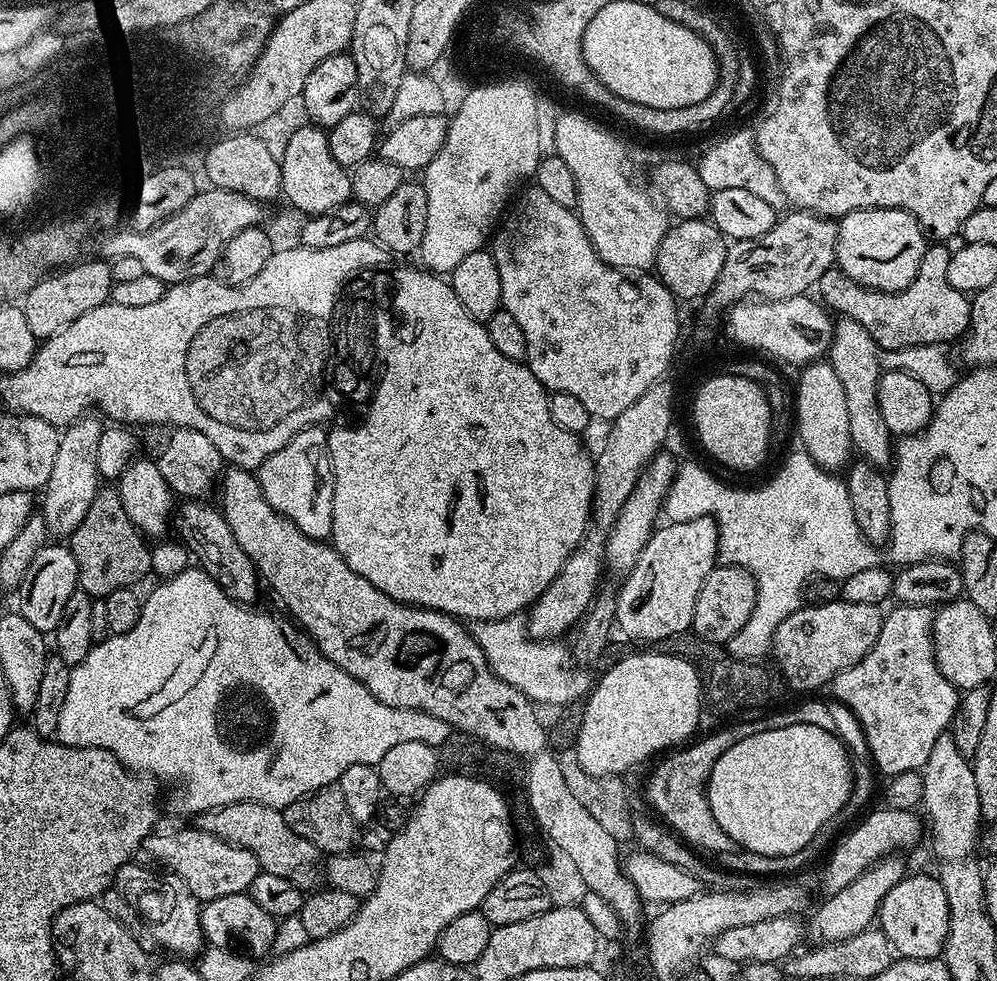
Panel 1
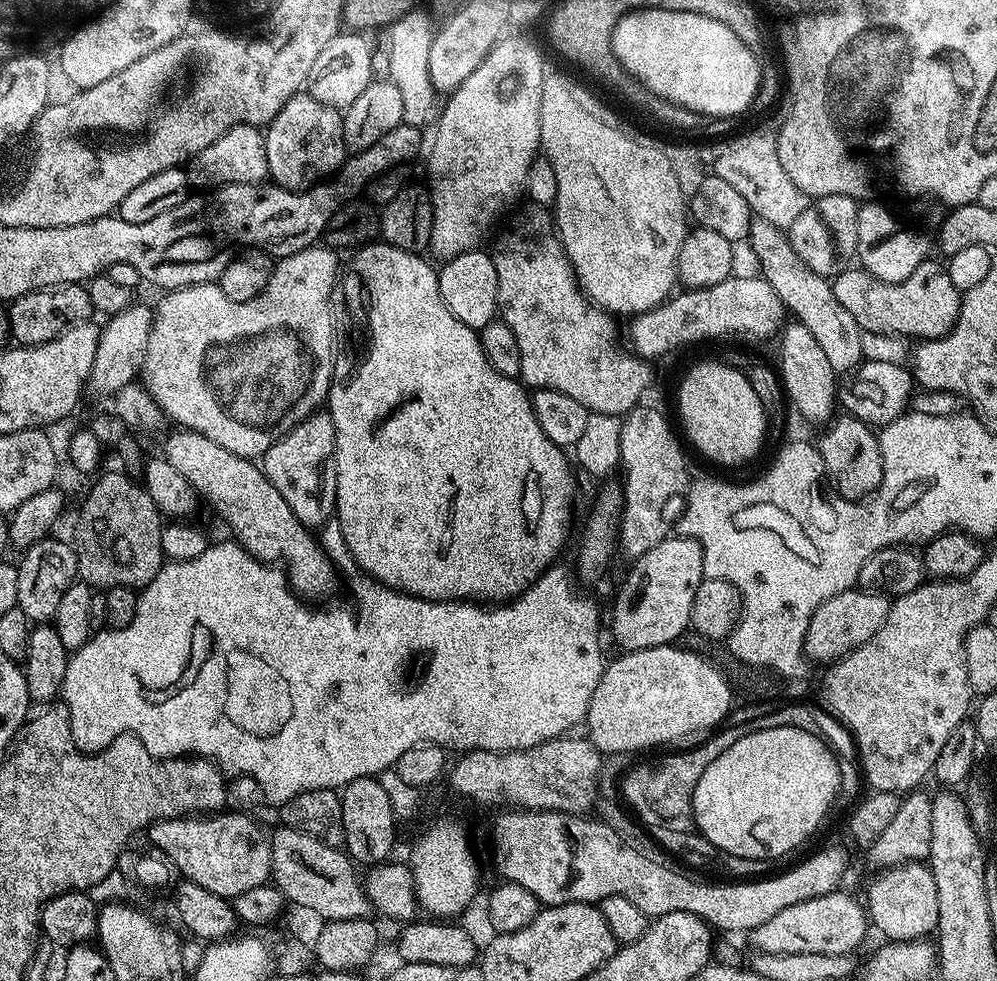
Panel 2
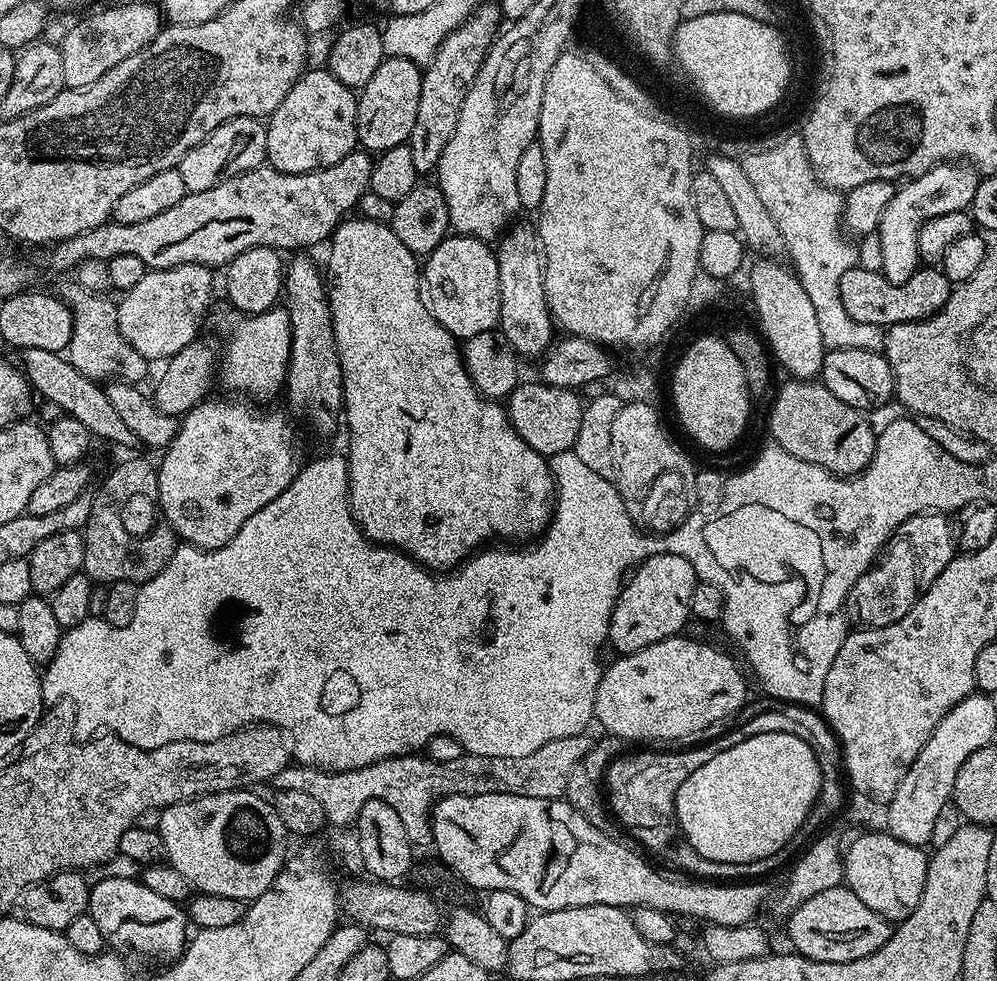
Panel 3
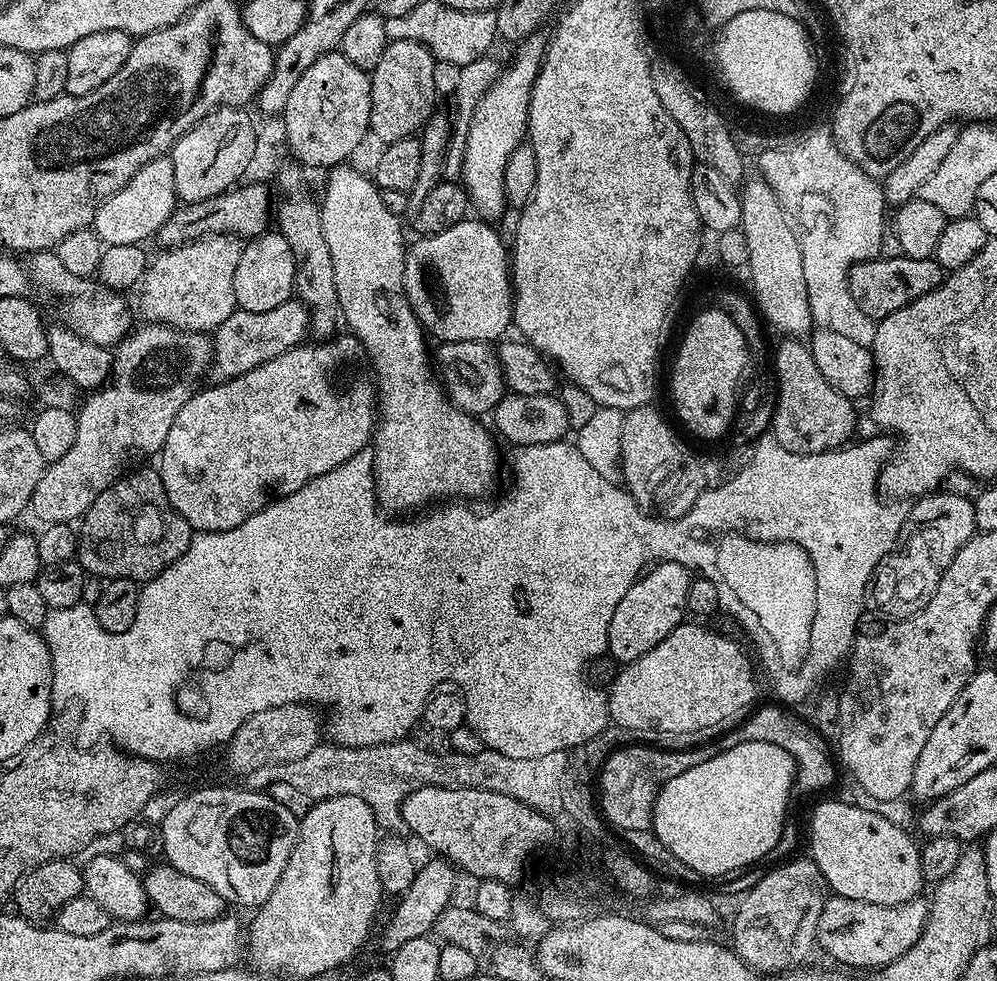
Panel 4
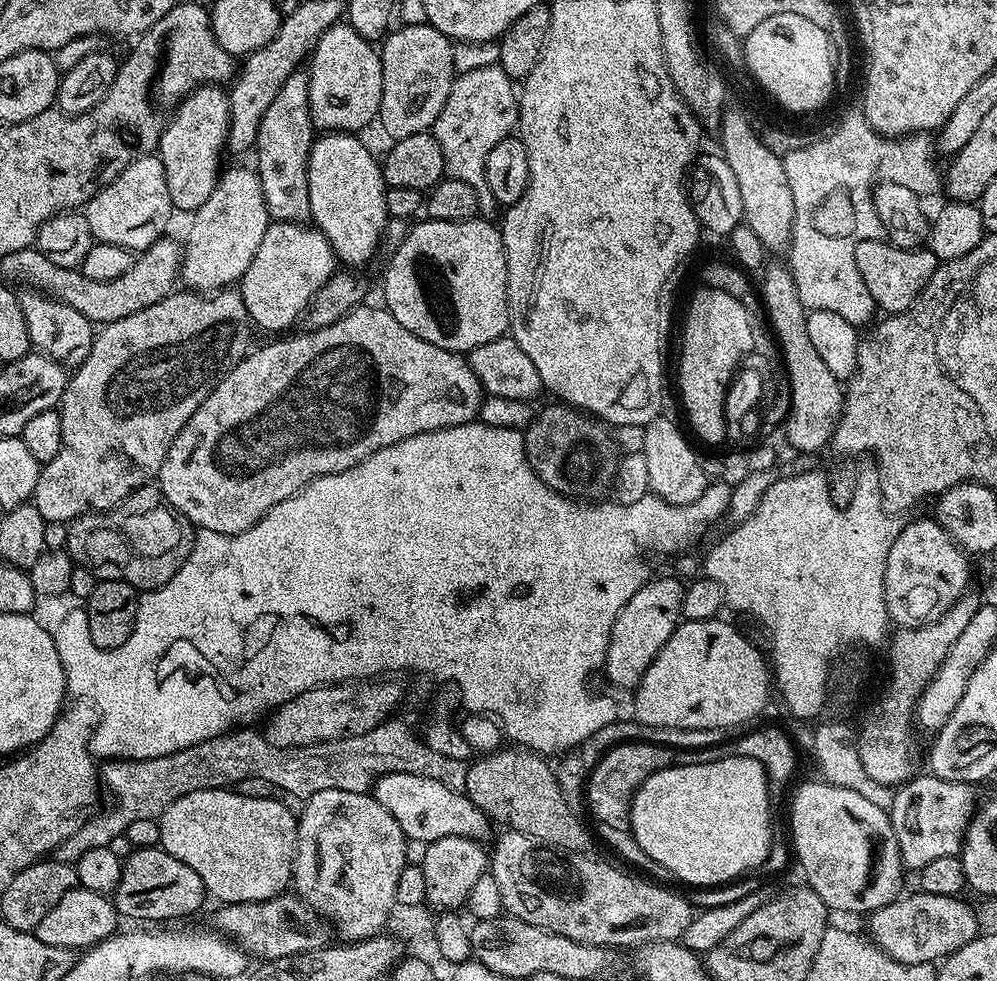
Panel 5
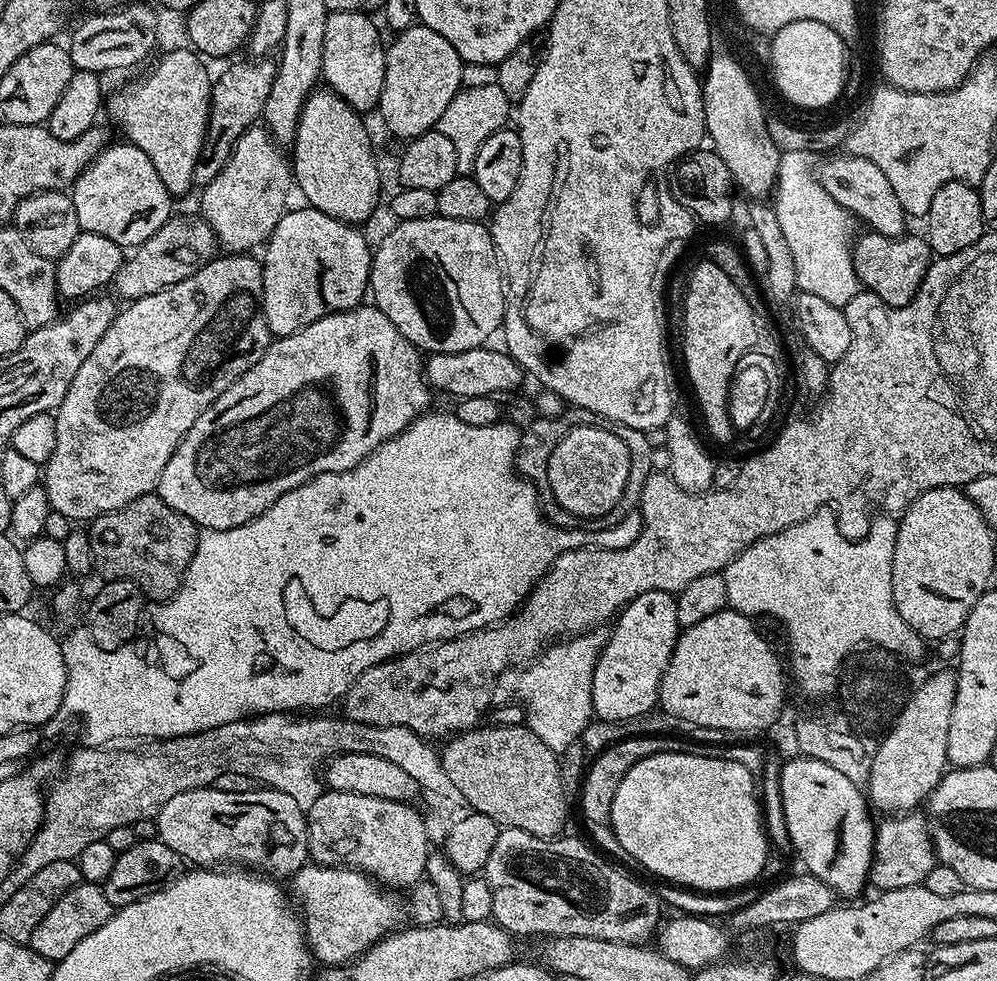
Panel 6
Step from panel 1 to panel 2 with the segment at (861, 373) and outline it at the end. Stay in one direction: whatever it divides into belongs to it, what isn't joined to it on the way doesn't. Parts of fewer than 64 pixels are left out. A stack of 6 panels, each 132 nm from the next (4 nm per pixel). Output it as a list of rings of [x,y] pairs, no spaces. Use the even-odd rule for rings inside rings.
[[[753,219],[748,231],[747,243],[752,244],[752,252],[760,263],[759,275],[764,277],[770,286],[774,286],[774,294],[778,294],[780,301],[784,303],[785,309],[792,312],[795,319],[810,334],[814,334],[819,348],[826,353],[826,359],[830,366],[838,374],[848,374],[853,371],[864,360],[862,354],[862,338],[864,332],[854,322],[854,318],[844,307],[838,298],[834,298],[829,277],[814,274],[810,266],[794,250],[791,240],[788,239],[787,231],[774,226],[766,220]]]

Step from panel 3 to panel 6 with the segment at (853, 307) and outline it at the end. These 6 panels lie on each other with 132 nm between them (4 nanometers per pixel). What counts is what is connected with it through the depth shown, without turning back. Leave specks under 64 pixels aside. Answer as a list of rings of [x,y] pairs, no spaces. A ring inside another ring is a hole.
[[[871,230],[865,233],[864,237],[861,235],[851,245],[854,270],[861,285],[890,308],[906,306],[916,297],[916,291],[924,280],[928,265],[934,259],[934,253],[928,247],[927,239],[923,235],[883,236]]]

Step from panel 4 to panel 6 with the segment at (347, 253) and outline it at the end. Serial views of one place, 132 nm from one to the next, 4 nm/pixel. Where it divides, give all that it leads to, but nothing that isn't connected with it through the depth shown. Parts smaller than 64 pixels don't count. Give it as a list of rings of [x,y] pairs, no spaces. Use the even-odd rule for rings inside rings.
[[[317,90],[311,92],[302,106],[296,140],[290,145],[290,167],[294,173],[294,184],[313,208],[338,218],[343,224],[363,225],[363,220],[372,216],[380,200],[380,168],[372,153],[372,140],[364,129],[365,117],[343,100],[337,92]]]

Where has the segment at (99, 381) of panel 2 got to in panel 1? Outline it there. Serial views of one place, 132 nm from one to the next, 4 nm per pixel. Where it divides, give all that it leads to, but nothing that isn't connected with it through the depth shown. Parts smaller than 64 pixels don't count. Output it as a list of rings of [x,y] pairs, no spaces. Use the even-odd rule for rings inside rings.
[[[85,414],[60,432],[58,455],[54,458],[50,478],[42,489],[44,495],[42,515],[48,527],[49,537],[71,537],[72,531],[80,525],[82,518],[86,518],[86,510],[90,510],[90,502],[94,502],[96,493],[100,491],[102,477],[96,463],[98,462],[98,438],[105,427],[105,421],[99,415]]]

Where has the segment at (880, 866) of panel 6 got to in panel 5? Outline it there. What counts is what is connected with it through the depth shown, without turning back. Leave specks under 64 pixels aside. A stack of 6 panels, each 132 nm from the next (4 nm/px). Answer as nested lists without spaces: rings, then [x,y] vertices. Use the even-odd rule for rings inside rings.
[[[931,774],[913,775],[895,789],[890,819],[905,869],[919,870],[938,858],[959,856],[964,846],[968,821],[978,807],[977,789],[970,784],[954,784]]]

